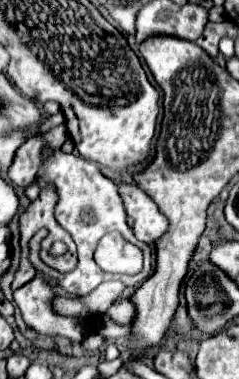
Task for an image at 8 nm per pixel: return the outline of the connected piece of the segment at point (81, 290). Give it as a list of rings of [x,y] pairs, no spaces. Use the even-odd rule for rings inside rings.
[[[48,146],[42,150],[42,166],[36,174],[36,182],[40,188],[46,188],[46,186],[54,186],[56,188],[56,194],[58,194],[58,202],[56,202],[56,220],[58,224],[70,232],[72,240],[76,242],[78,246],[78,266],[68,272],[68,274],[60,274],[52,268],[48,268],[38,252],[40,252],[40,236],[34,236],[30,240],[30,262],[34,264],[34,268],[38,272],[42,272],[44,276],[52,276],[58,286],[62,290],[66,290],[70,296],[74,298],[80,298],[80,296],[86,296],[90,294],[100,282],[106,282],[106,280],[122,280],[126,286],[134,286],[134,284],[142,284],[150,274],[152,274],[152,264],[150,264],[150,246],[144,244],[144,242],[138,242],[126,222],[126,212],[124,212],[124,206],[122,206],[122,200],[118,196],[118,190],[116,190],[116,184],[106,178],[102,172],[100,172],[100,166],[86,160],[86,158],[80,158],[80,156],[74,156],[74,154],[66,154],[62,150],[50,150]],[[108,232],[120,232],[128,242],[136,244],[142,252],[144,252],[144,270],[136,276],[124,276],[124,274],[108,274],[104,272],[96,262],[94,262],[94,250],[96,250],[96,244],[98,240],[108,234]]]

